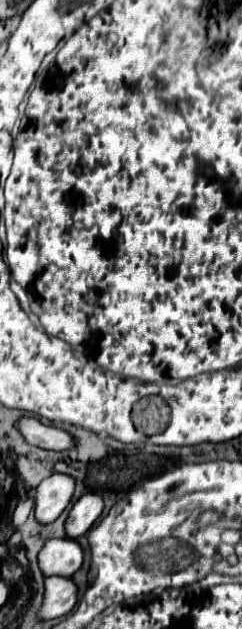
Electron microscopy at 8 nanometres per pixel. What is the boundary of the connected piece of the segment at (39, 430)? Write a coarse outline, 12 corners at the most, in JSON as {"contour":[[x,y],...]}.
{"contour":[[20,417],[16,429],[26,443],[64,451],[74,439],[64,429]]}

